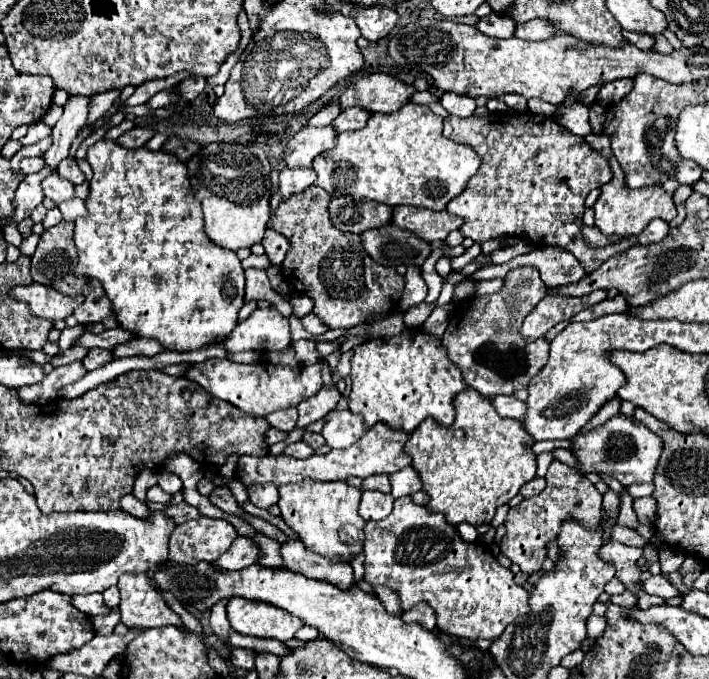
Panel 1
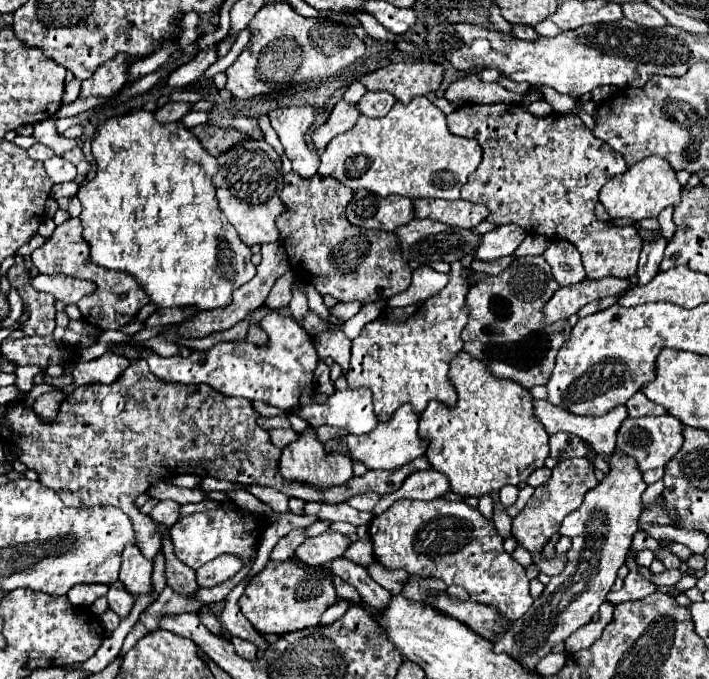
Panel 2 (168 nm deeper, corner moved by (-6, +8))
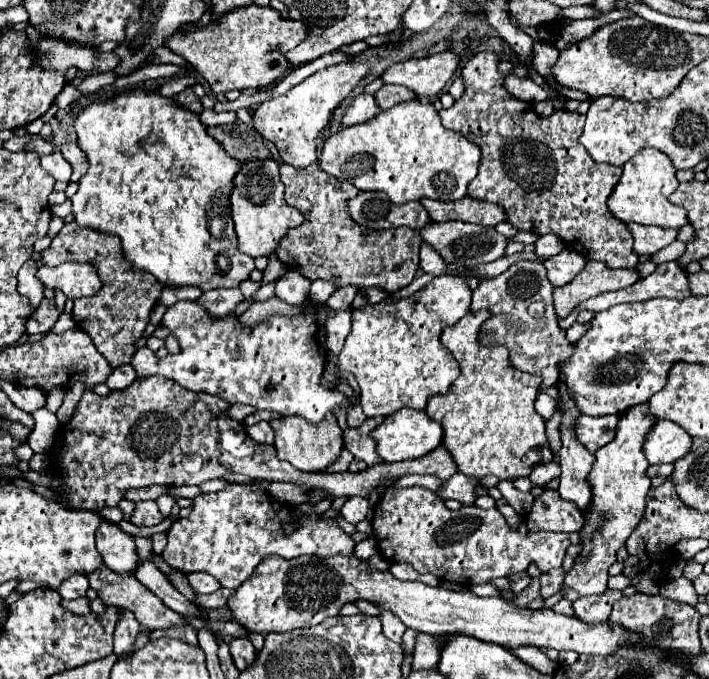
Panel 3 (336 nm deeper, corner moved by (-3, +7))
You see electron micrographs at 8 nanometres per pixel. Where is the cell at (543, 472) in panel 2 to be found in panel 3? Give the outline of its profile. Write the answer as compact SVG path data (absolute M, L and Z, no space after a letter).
M551 461L551 463L545 463L545 465L537 465L535 469L533 469L533 473L529 475L529 479L531 479L531 483L533 485L545 485L545 483L549 483L551 479L555 479L555 477L559 477L561 475L561 467L559 467L559 463L557 461Z

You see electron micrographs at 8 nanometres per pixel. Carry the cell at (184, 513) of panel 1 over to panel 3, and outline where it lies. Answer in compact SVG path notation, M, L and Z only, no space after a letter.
M139 501L135 503L135 511L131 515L131 523L137 527L151 527L159 525L163 521L159 507L155 501Z

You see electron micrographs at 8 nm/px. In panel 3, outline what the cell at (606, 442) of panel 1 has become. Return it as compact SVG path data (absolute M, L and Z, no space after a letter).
M659 419L649 431L649 439L643 445L643 453L651 465L675 463L683 459L691 449L693 437L673 421Z

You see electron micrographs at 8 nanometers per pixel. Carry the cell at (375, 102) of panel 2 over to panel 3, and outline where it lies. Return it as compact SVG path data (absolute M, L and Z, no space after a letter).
M383 85L383 87L375 93L375 97L377 97L377 103L379 103L381 109L391 109L391 107L395 107L397 103L417 99L417 95L415 95L411 89L403 87L403 85Z

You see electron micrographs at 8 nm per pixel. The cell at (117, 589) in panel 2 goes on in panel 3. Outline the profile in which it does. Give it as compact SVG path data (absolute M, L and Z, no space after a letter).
M123 611L121 621L117 623L117 629L115 629L115 655L117 657L131 655L135 651L135 639L139 631L141 631L141 625L137 625L137 619L133 617L133 613Z

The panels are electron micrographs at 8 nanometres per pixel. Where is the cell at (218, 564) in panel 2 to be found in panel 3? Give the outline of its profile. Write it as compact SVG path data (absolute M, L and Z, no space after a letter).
M193 573L193 575L187 575L189 579L189 585L195 593L203 595L203 593L213 593L217 591L221 585L217 583L217 579L213 575L207 575L207 573Z

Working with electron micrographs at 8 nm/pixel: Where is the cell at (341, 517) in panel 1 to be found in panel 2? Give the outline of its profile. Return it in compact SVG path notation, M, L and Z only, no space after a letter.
M308 428L300 434L300 440L296 444L290 444L288 448L282 450L280 462L278 462L280 474L288 482L302 482L306 486L314 486L318 490L330 490L334 486L344 486L352 480L352 460L344 454L334 454L334 452L324 452L324 444L316 440L314 428Z

